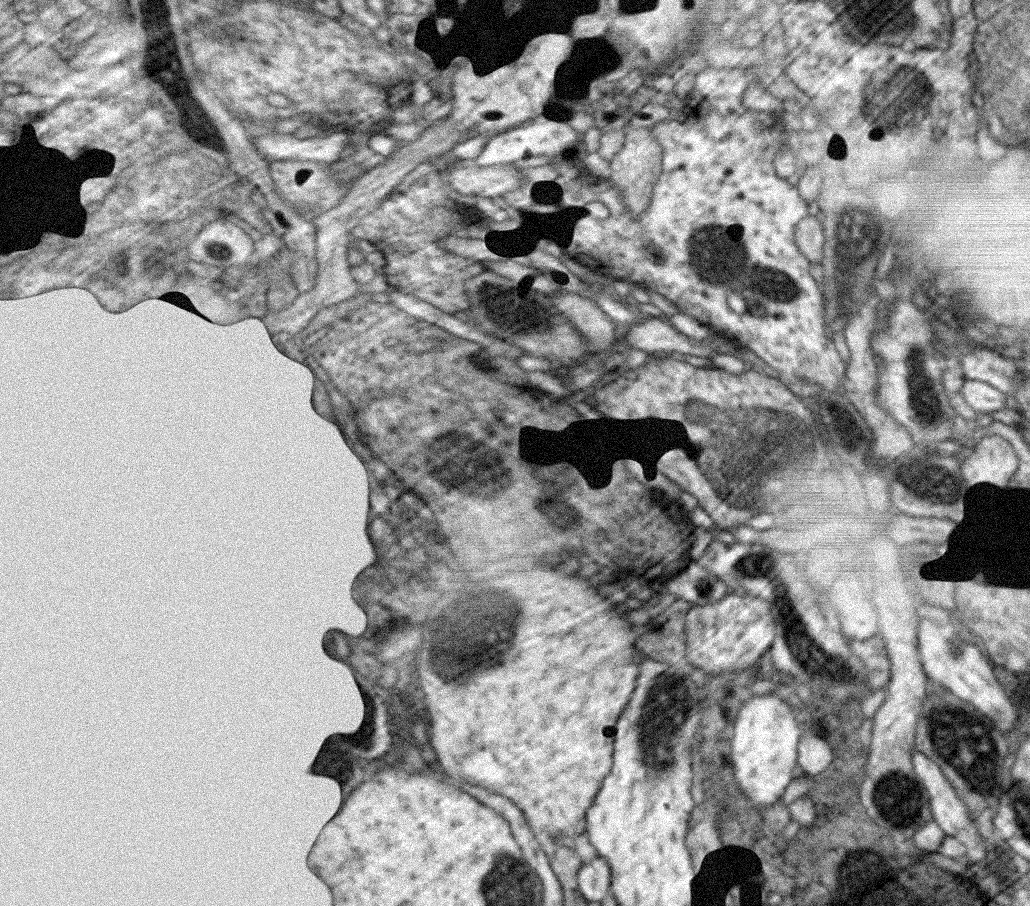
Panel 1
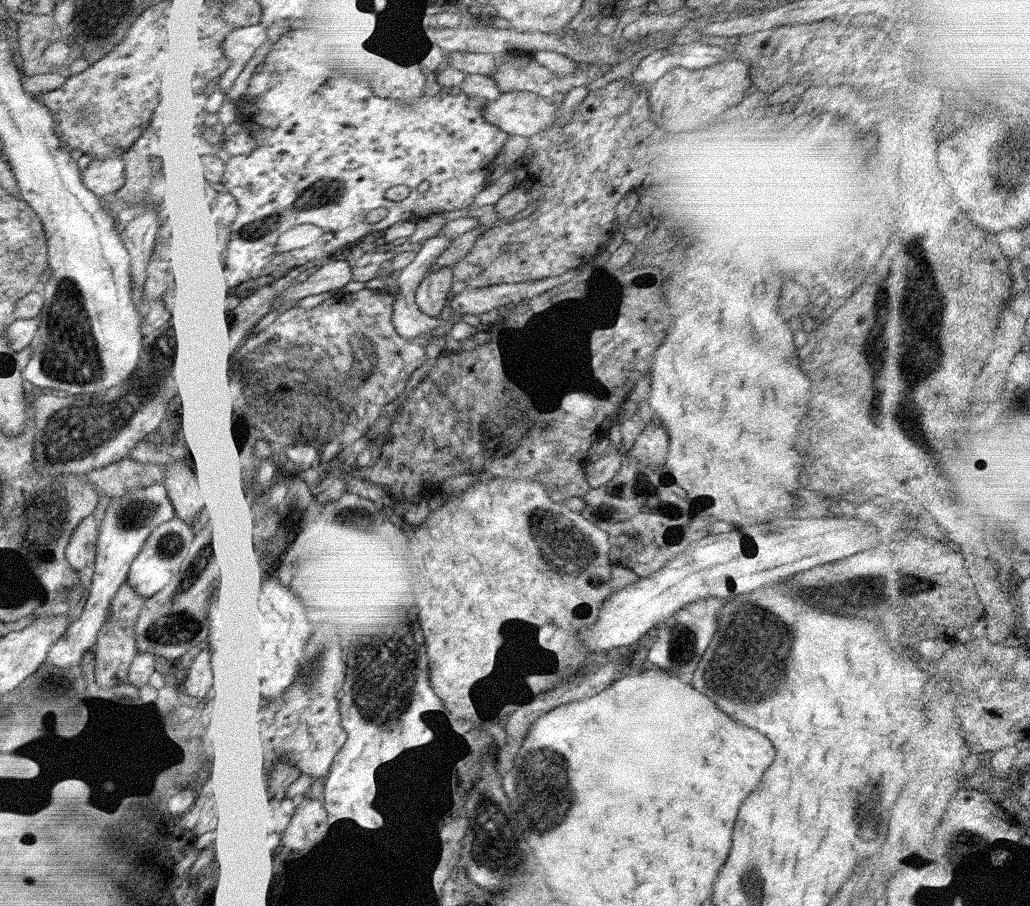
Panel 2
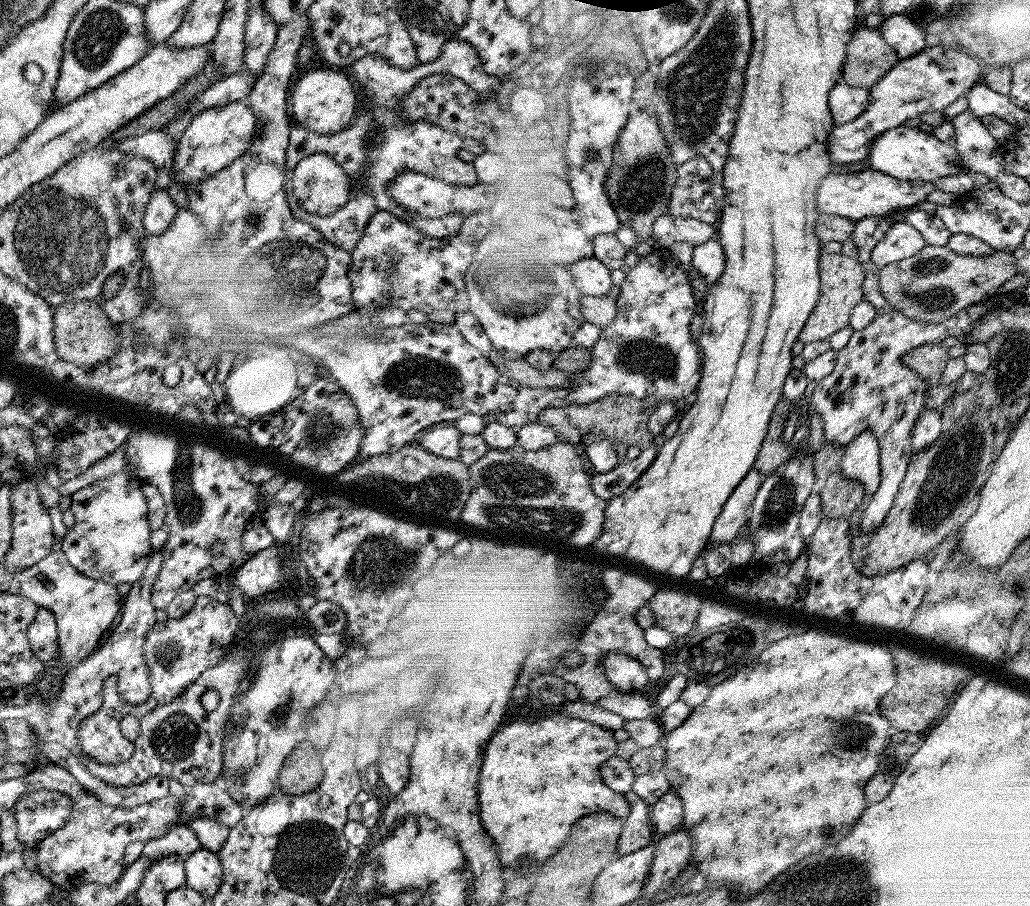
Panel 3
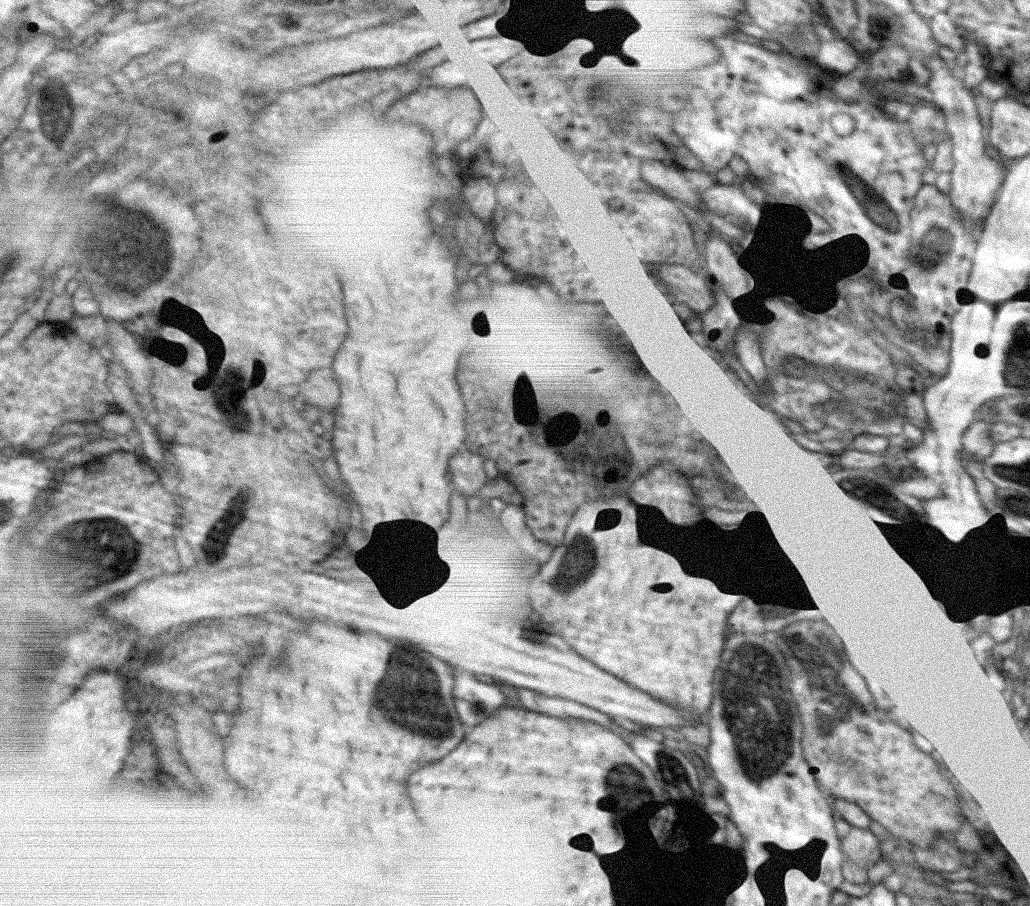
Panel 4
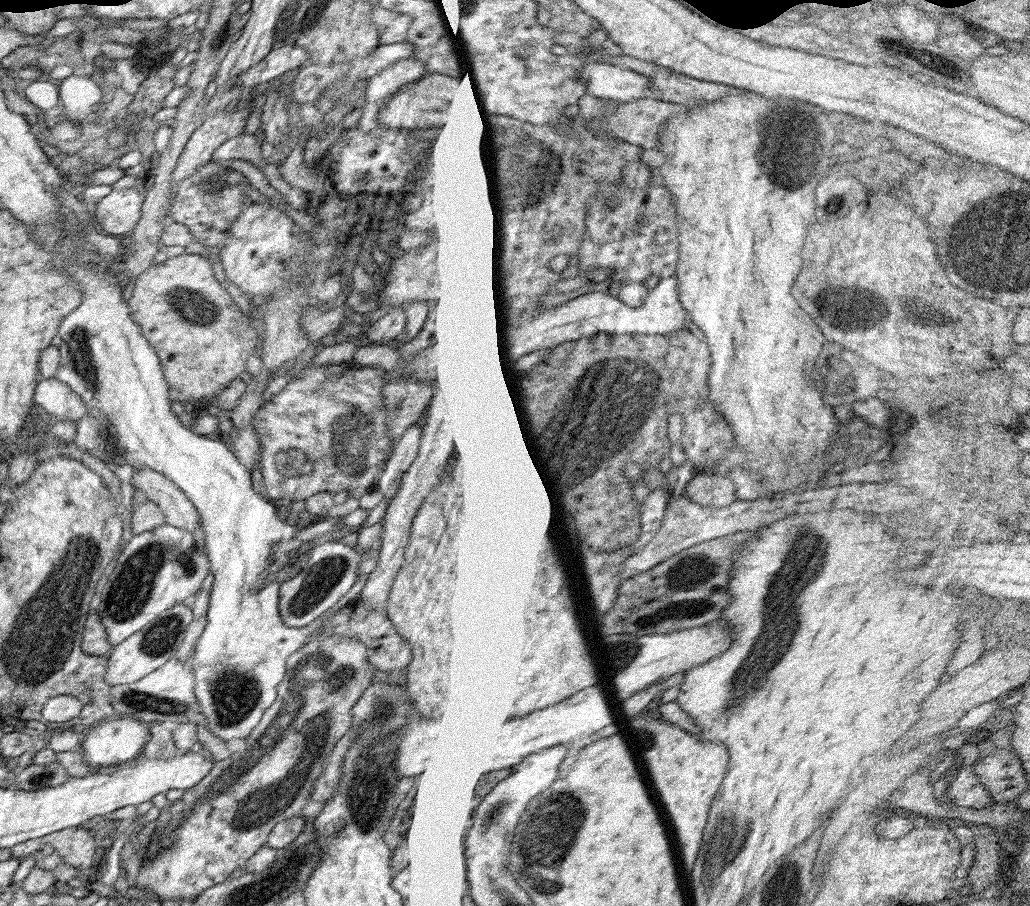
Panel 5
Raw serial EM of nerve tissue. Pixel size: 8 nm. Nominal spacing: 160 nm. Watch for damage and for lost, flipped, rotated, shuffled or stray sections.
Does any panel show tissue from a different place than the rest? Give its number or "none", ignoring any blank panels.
3

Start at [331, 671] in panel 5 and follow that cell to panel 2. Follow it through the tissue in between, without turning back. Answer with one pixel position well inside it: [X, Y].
[303, 723]

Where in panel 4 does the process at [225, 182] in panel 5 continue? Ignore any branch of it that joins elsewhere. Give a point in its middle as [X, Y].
[927, 124]

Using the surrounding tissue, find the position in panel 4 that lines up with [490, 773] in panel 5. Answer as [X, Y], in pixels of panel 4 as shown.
[682, 731]

